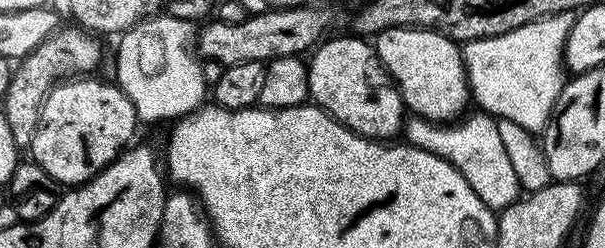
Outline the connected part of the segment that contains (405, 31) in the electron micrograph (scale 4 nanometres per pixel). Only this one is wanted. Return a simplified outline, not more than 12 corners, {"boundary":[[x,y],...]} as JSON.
{"boundary":[[402,26],[373,45],[412,115],[467,110],[460,43]]}

